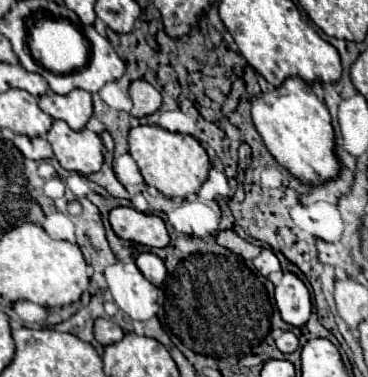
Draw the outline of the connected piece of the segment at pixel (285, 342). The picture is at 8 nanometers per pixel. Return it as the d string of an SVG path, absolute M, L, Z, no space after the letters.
M283 330L283 334L277 338L277 348L283 354L289 354L289 352L299 348L299 340L297 340L297 336L291 330Z

